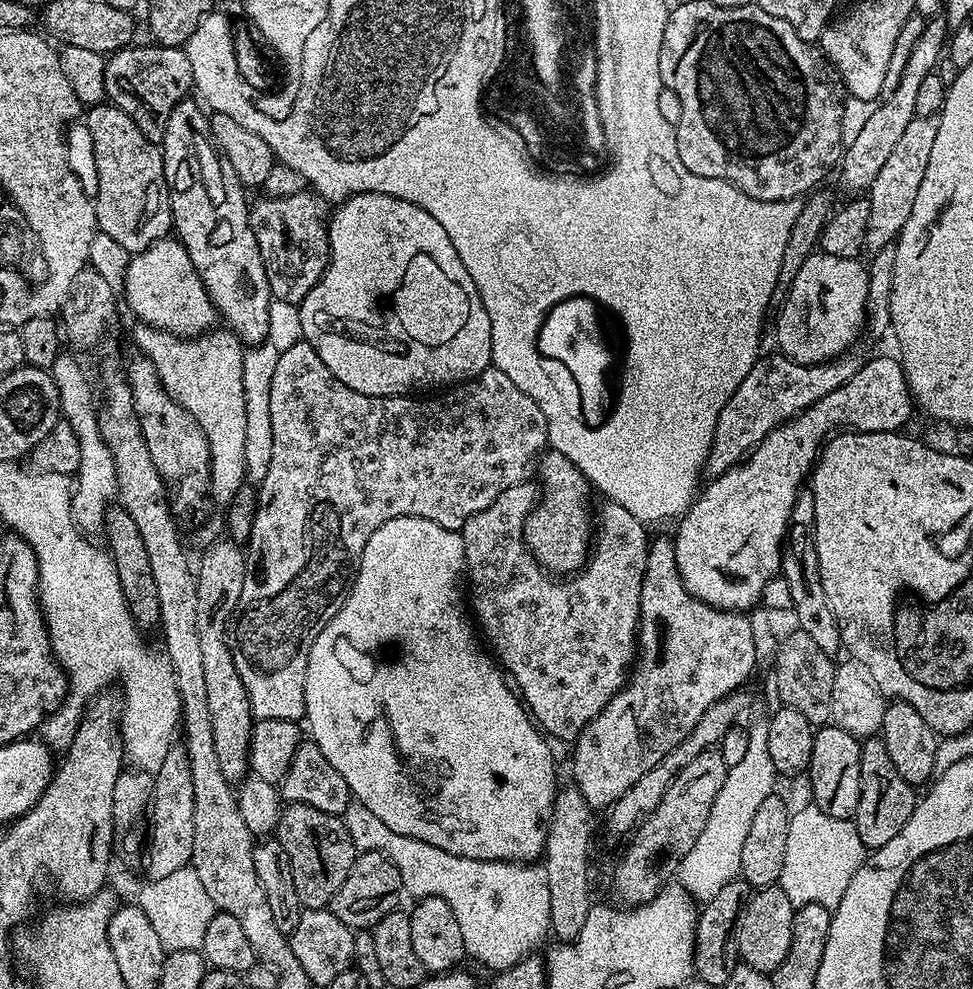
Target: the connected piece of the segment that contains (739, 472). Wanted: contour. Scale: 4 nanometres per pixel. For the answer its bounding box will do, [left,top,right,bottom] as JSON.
[674,355,914,612]

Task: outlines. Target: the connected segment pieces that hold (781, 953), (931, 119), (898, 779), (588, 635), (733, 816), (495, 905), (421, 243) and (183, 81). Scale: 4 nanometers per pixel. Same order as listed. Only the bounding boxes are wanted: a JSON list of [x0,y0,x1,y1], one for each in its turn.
[[736,883,794,972],[865,116,938,249],[854,738,918,850],[459,483,650,742],[678,718,778,902],[342,802,552,962],[298,192,492,396],[104,46,193,141]]

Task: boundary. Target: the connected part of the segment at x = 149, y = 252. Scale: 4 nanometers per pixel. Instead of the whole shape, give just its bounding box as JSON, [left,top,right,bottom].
[122,238,218,338]

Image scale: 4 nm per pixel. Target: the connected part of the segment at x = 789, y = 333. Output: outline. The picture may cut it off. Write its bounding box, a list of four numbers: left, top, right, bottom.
[776,251,868,364]

